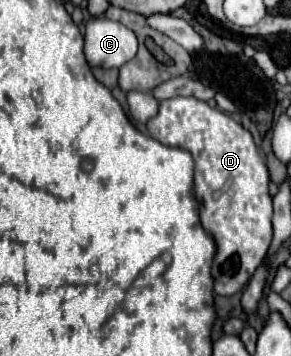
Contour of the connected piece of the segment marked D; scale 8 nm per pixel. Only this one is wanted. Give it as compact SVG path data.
M182 96L160 102L158 114L146 126L158 142L184 148L194 156L194 190L200 202L200 220L204 230L216 240L214 292L220 296L238 294L264 260L272 242L270 178L252 134L226 112L198 98Z

